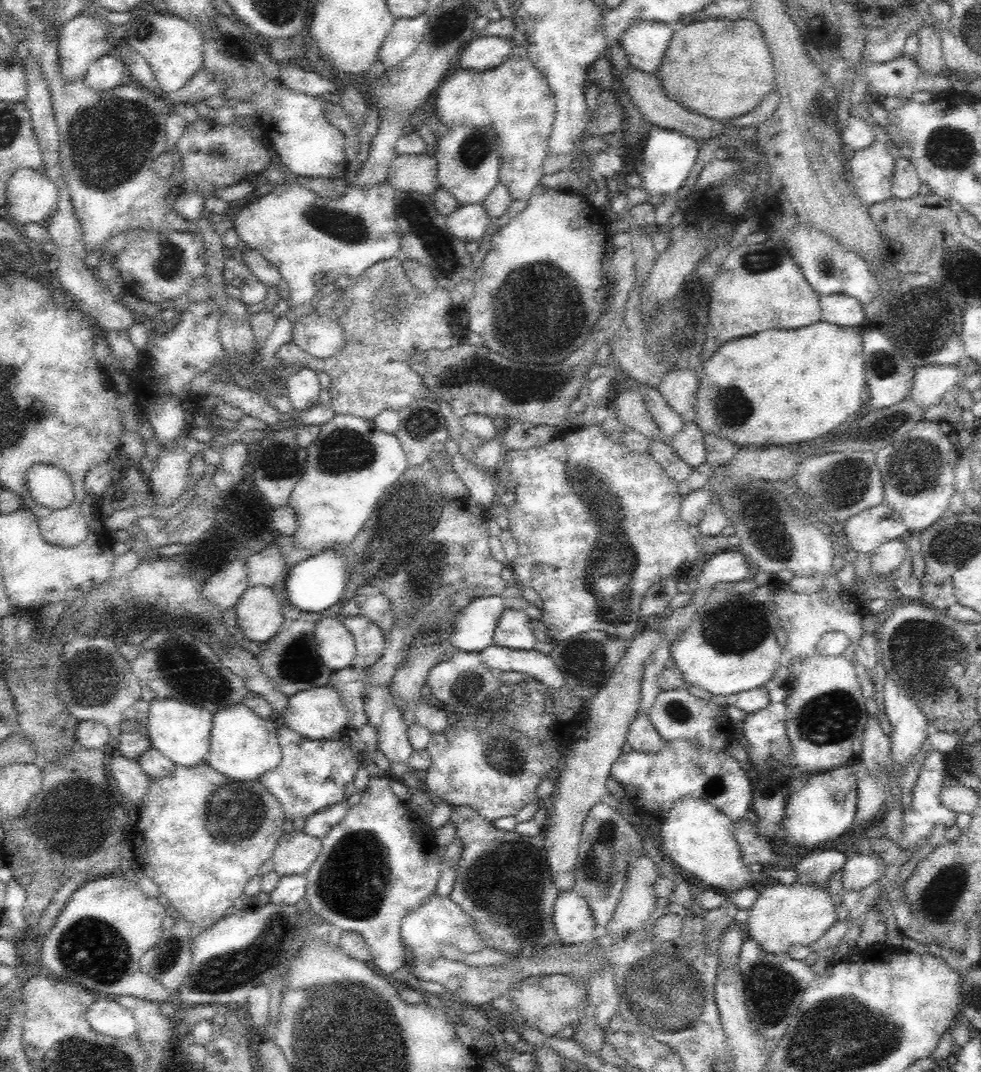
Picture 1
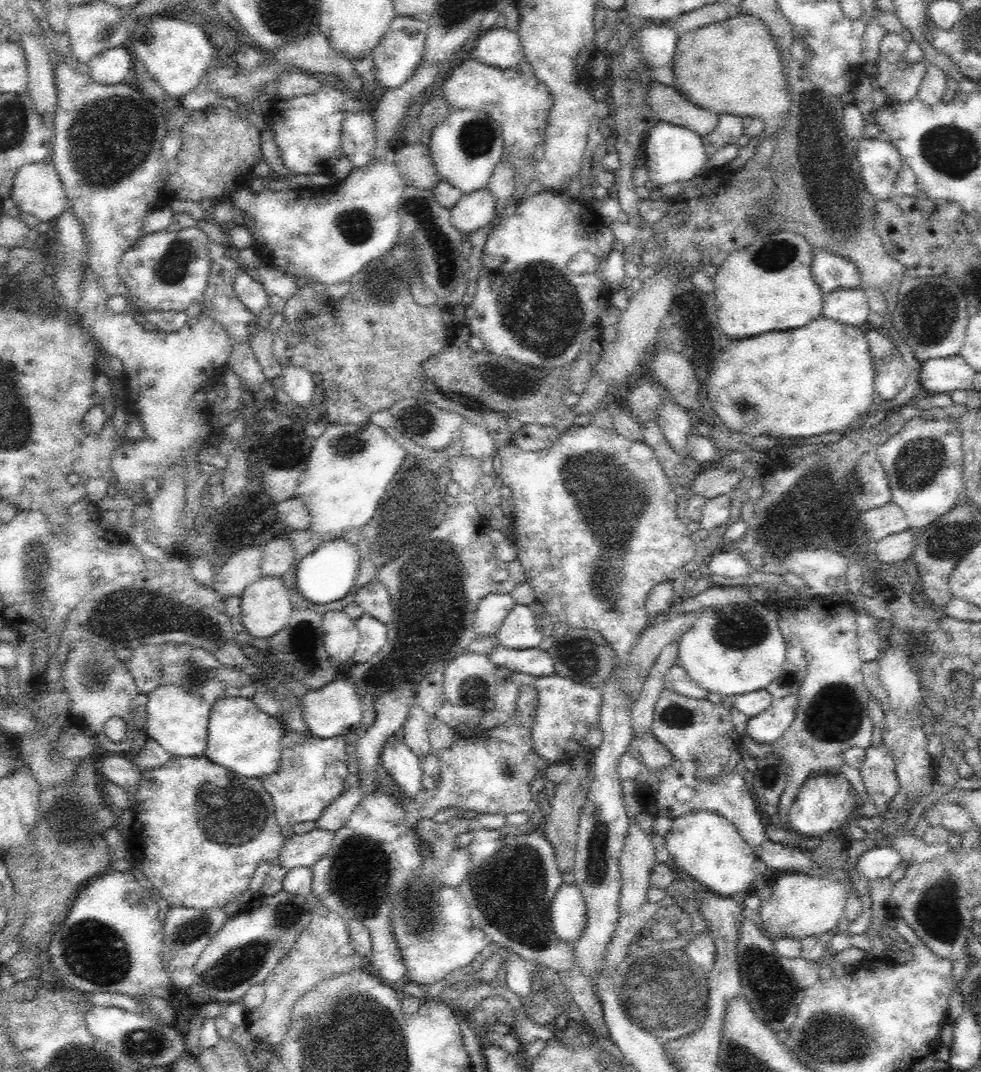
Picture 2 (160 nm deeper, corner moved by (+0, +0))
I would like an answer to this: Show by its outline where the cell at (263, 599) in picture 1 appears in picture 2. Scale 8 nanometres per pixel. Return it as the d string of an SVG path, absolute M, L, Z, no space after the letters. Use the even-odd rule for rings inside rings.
M261 576L251 582L241 596L240 616L246 632L256 638L268 638L280 632L288 623L295 604L294 590L286 587L282 578Z

